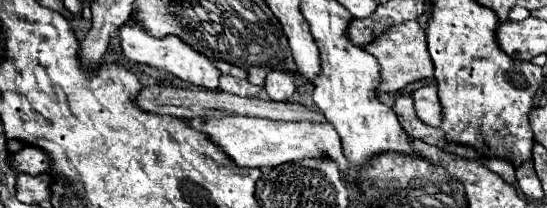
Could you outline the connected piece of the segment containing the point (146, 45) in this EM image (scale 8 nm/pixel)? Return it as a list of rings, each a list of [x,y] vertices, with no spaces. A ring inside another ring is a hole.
[[[122,24],[118,28],[118,36],[120,36],[120,48],[124,52],[124,56],[132,62],[138,62],[138,64],[150,64],[154,68],[160,68],[184,82],[190,82],[194,86],[202,86],[202,88],[208,88],[208,90],[214,90],[218,88],[218,76],[220,76],[220,70],[206,58],[206,56],[200,56],[200,52],[192,50],[186,42],[182,42],[180,38],[176,36],[164,36],[164,38],[152,38],[150,34],[146,34],[142,28],[138,26],[130,26],[130,24]]]

